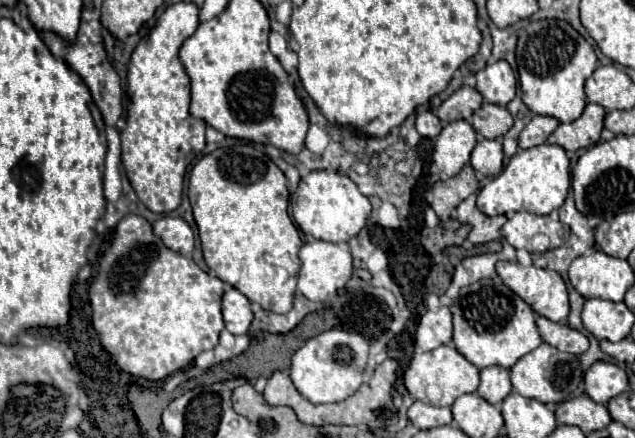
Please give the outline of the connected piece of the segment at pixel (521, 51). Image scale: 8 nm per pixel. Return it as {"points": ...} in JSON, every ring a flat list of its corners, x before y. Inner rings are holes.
{"points":[[533,21,519,31,517,71,521,83,521,99,537,115,549,115,561,123,579,119,587,105,583,85,585,79,595,71,595,65,597,57,593,47,567,21]]}

